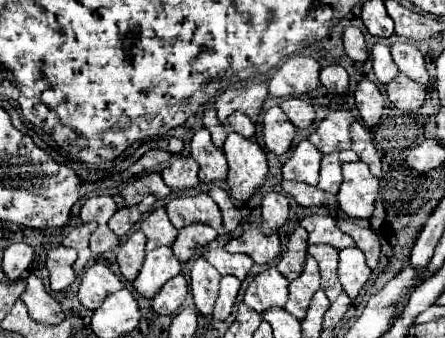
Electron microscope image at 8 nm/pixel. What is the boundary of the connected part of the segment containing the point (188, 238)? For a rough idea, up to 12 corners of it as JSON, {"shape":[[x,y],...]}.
{"shape":[[191,223],[177,233],[173,253],[185,263],[187,249],[217,239],[207,223]]}

